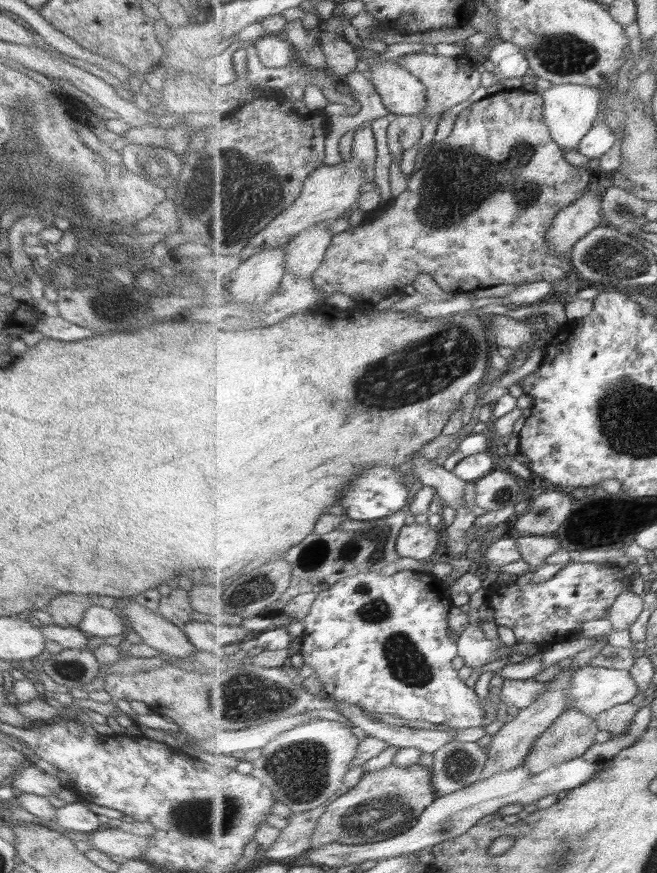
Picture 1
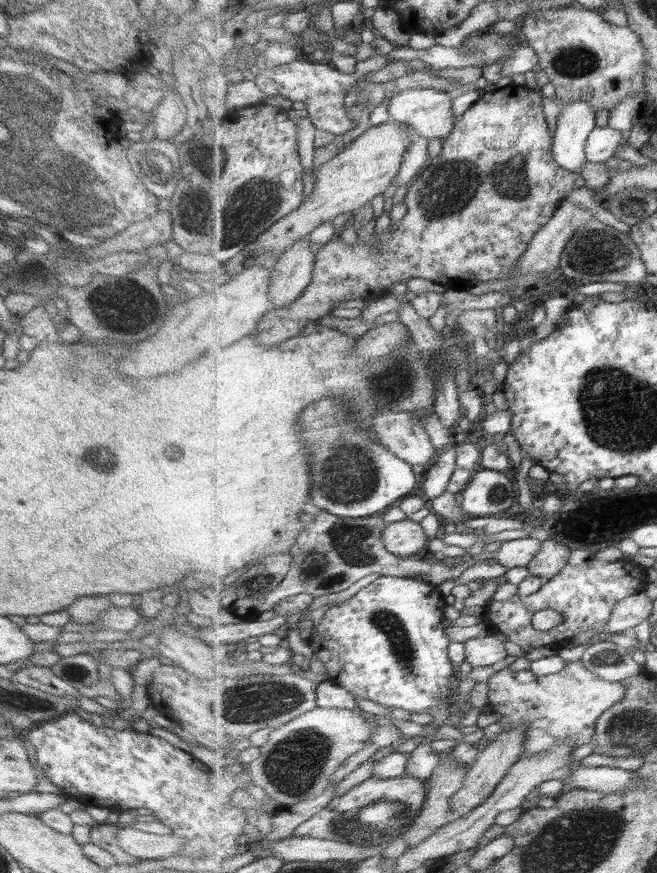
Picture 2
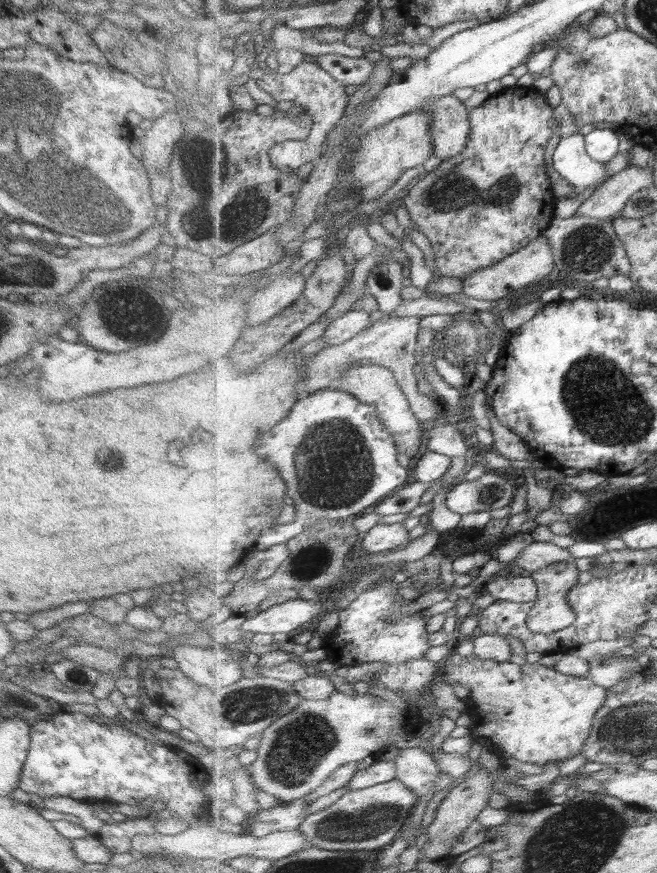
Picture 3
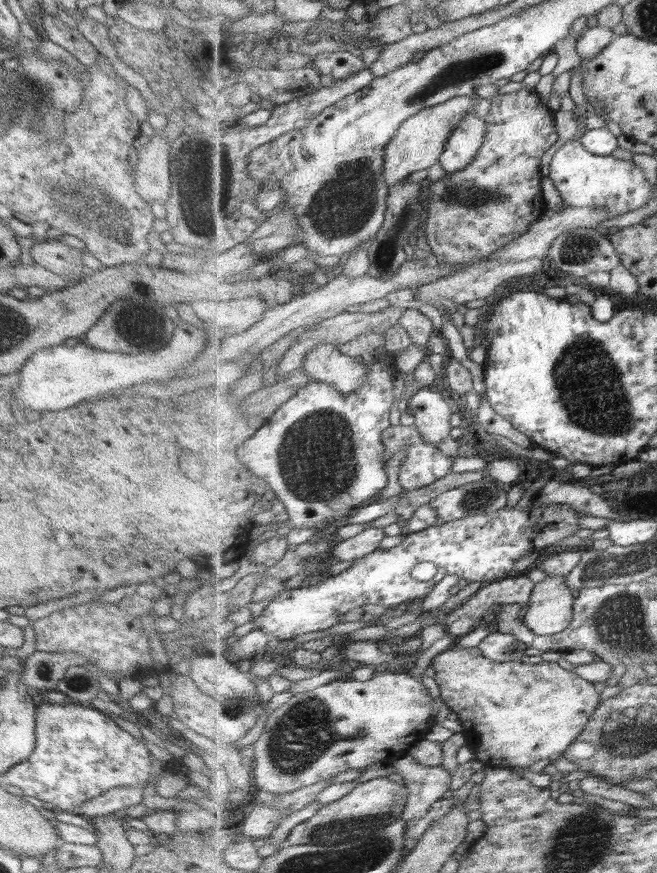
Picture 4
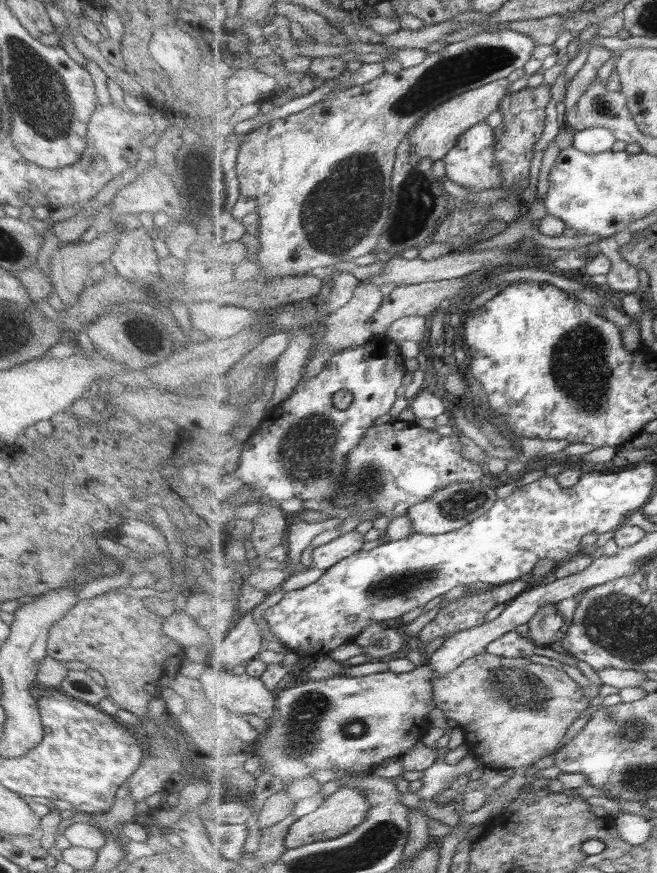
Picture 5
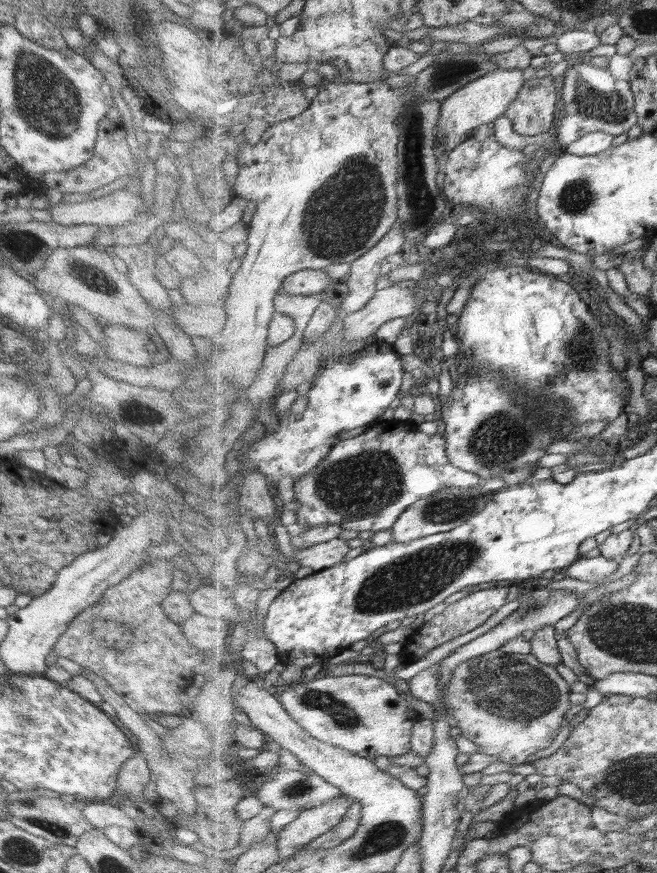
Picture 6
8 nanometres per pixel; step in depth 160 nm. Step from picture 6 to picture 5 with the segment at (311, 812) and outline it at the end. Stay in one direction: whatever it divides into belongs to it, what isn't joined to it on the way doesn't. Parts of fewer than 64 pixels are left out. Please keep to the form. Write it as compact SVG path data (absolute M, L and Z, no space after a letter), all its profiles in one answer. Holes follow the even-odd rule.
M343 787L327 797L323 806L291 826L289 834L285 838L286 847L287 849L297 849L313 842L335 840L339 836L345 836L345 834L353 832L357 826L365 823L370 808L371 805L363 791L353 789L353 787Z

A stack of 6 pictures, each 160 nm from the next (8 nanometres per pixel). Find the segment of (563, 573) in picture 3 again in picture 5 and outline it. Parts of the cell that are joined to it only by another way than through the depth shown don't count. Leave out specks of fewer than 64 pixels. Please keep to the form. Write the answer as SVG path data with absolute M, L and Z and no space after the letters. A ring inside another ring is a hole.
M557 604L547 605L542 608L534 617L529 626L529 637L536 644L537 647L549 647L552 642L561 640L559 630L565 626L566 618L558 613Z

